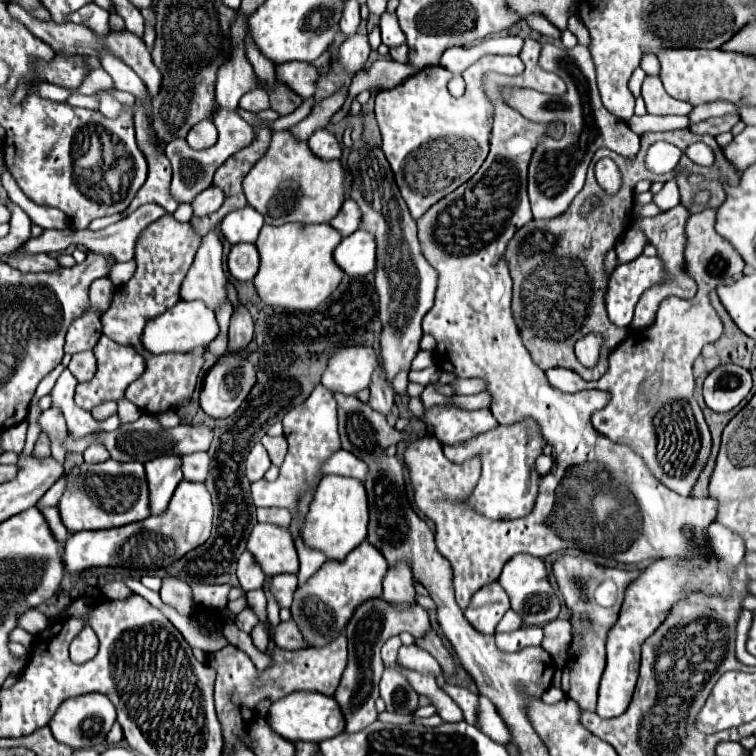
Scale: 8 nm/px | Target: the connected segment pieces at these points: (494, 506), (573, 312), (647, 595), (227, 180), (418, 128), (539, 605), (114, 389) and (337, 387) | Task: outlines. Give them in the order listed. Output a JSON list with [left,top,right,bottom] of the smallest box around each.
[[443,423,545,519],[505,129,741,381],[597,523,745,719],[207,127,271,229],[375,55,523,219],[499,555,561,625],[75,335,145,411],[321,347,381,395]]

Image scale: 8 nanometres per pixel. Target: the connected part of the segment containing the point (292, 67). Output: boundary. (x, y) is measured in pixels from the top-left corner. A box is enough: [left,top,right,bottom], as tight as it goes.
[275,61,319,99]

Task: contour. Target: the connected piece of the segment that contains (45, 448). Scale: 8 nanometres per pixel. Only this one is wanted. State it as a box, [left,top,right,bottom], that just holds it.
[33,430,51,458]

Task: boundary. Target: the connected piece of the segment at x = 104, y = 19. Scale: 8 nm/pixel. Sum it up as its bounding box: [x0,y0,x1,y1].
[69,3,109,37]

